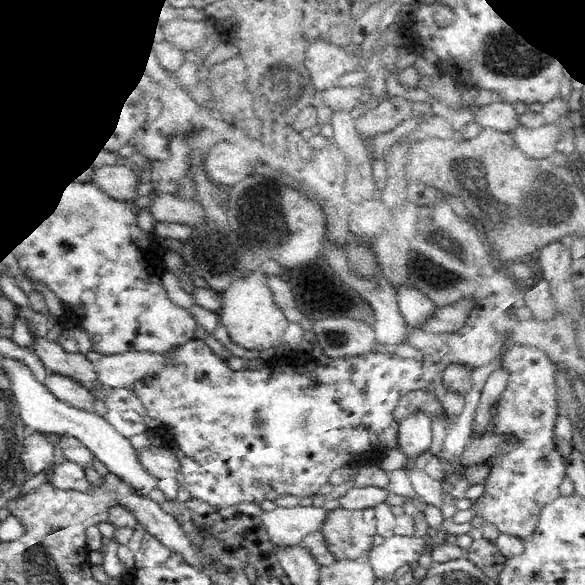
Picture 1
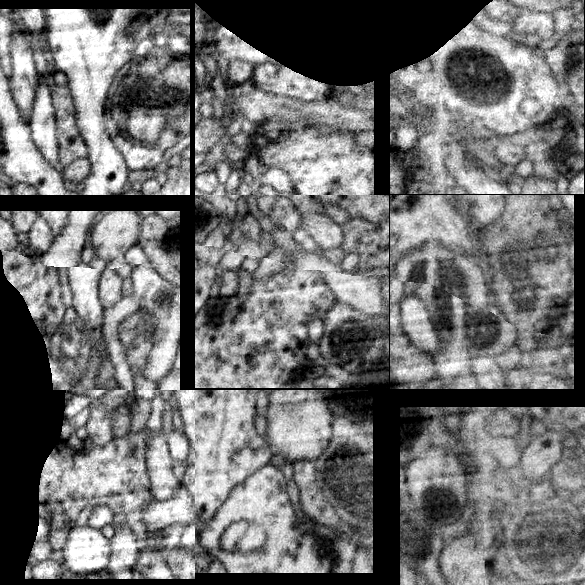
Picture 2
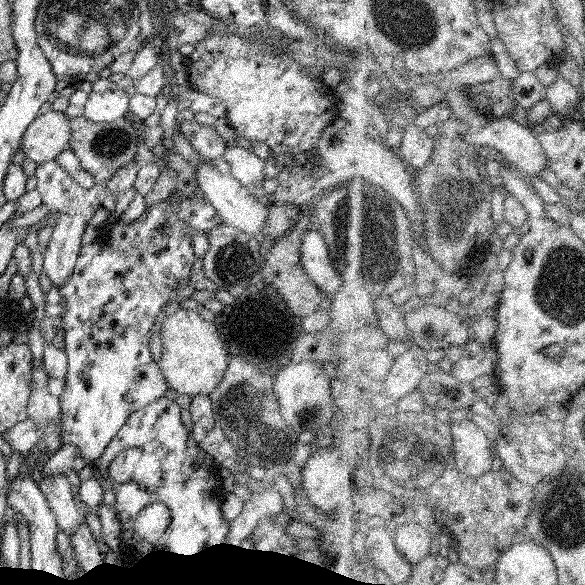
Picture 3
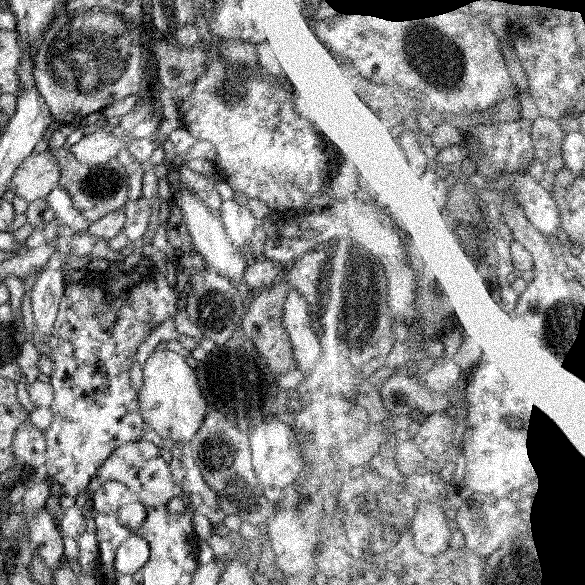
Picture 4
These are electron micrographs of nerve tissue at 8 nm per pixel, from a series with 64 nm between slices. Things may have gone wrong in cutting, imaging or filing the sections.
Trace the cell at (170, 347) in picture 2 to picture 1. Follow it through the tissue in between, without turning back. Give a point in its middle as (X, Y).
(287, 526)

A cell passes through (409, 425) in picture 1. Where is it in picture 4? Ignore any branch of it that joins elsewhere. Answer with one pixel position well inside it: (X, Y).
(240, 224)

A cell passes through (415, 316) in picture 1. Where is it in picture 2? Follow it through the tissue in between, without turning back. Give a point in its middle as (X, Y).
(417, 324)

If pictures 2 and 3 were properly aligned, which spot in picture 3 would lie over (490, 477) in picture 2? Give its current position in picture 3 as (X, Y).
(358, 389)

